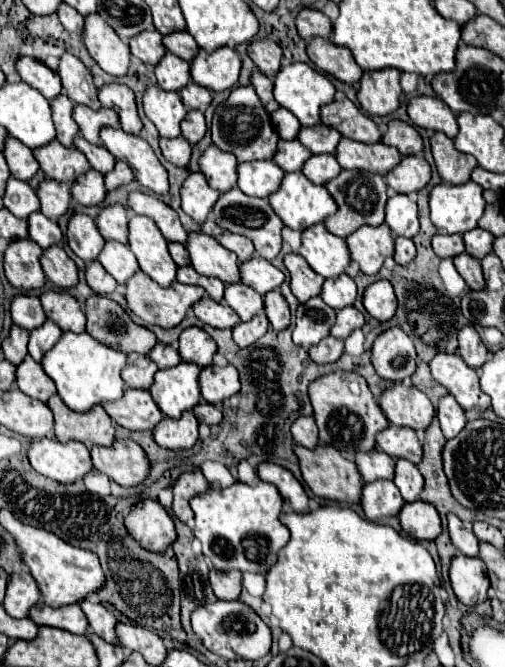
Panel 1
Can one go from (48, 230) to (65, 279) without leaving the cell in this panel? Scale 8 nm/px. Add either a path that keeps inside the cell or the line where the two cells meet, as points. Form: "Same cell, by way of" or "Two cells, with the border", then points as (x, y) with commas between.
Two cells, with the border (43, 250), (47, 250), (51, 245), (54, 244), (62, 244)

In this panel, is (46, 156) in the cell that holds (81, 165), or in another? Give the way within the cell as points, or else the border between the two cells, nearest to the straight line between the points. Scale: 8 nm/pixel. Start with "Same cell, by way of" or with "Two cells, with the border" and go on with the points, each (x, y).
Same cell, by way of (62, 163)

